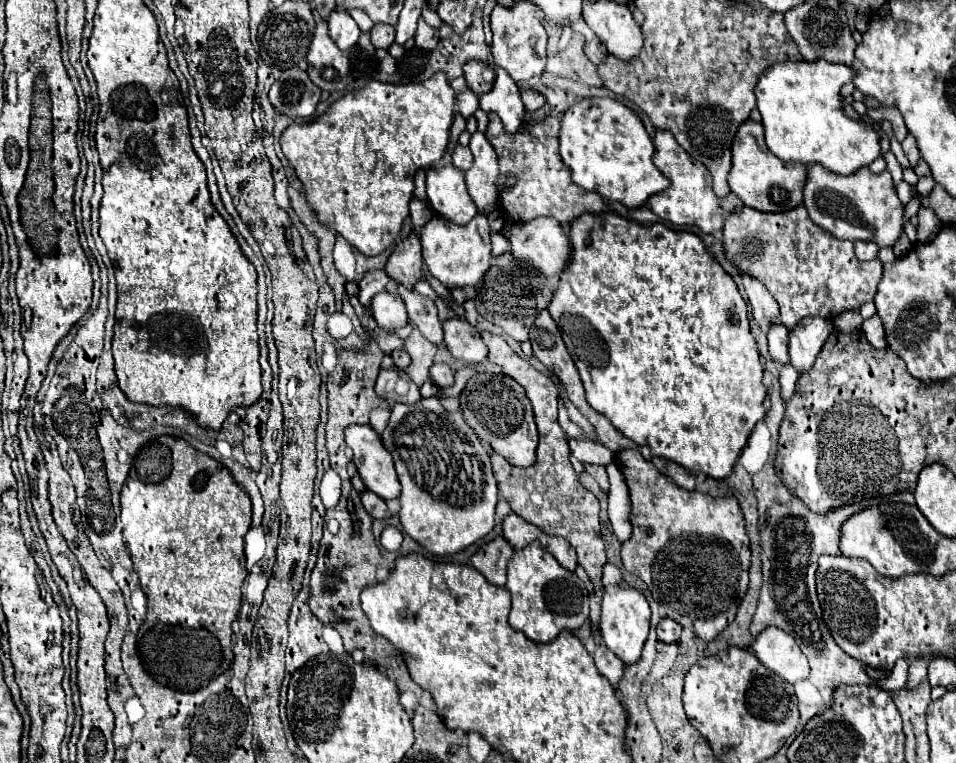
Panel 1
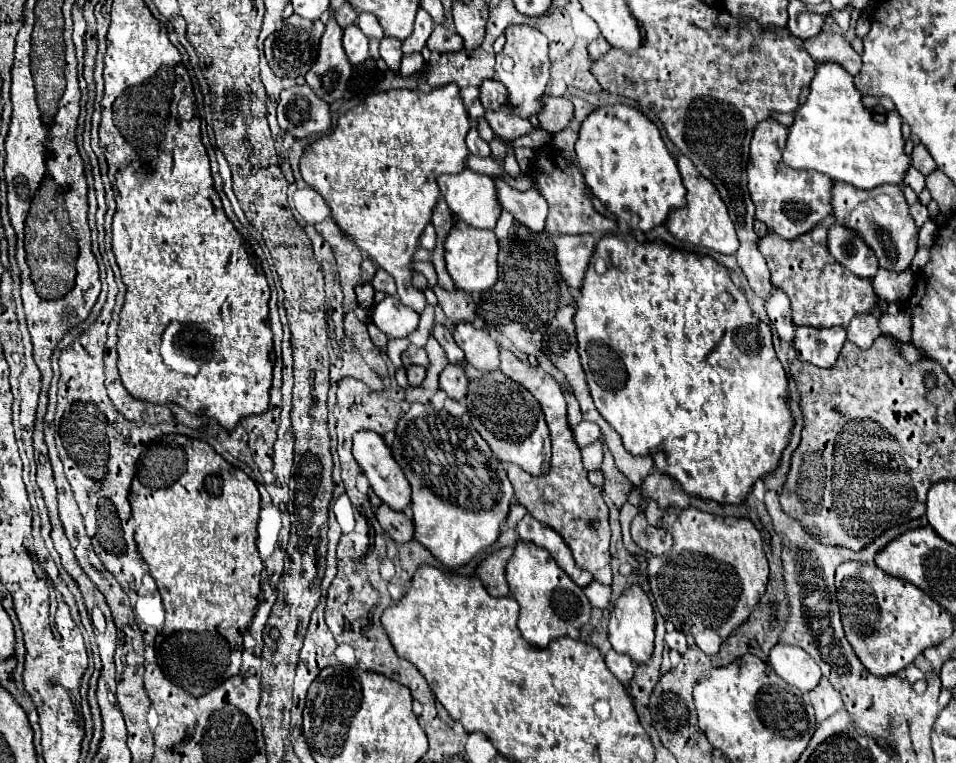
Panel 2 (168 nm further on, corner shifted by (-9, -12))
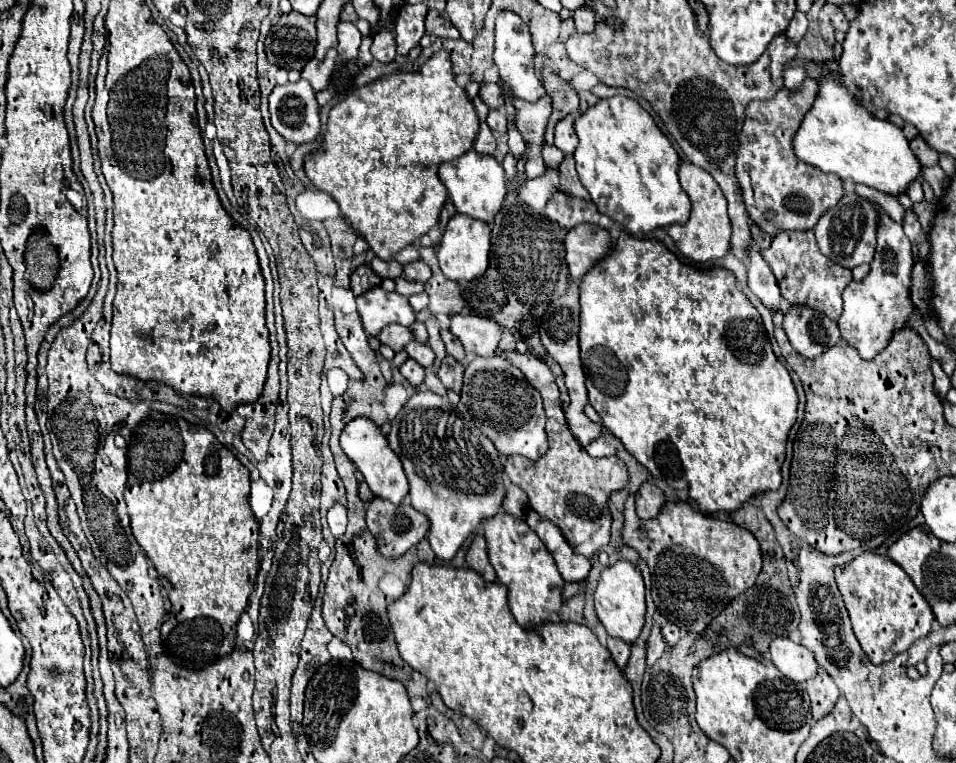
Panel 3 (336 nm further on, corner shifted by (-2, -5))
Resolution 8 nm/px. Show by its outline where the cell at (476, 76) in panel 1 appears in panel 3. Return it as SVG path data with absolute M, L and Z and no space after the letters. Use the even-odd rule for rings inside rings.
M482 83L480 97L490 109L502 109L504 107L504 93L502 93L500 85L496 85L496 83Z

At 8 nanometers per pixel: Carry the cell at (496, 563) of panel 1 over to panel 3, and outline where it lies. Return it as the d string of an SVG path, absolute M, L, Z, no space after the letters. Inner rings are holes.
M476 533L468 553L466 553L466 563L482 575L484 581L496 581L496 573L494 567L488 561L488 553L486 553L486 539L482 533Z

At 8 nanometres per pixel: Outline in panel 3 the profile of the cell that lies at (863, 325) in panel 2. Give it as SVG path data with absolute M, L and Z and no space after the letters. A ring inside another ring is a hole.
M882 213L878 227L878 247L874 261L870 265L870 273L862 279L862 285L848 285L848 289L844 289L844 311L838 319L842 339L848 341L856 351L860 351L860 357L872 359L876 357L876 353L884 351L892 335L904 329L910 315L914 313L916 307L910 299L912 265L912 245L904 235L902 225L898 225L886 213Z

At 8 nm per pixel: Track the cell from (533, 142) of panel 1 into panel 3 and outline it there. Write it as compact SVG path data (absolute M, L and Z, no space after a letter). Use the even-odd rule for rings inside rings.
M558 193L548 201L546 217L550 221L556 221L562 229L572 229L580 223L594 223L604 229L612 227L612 219L604 217L592 201L570 197L564 193Z

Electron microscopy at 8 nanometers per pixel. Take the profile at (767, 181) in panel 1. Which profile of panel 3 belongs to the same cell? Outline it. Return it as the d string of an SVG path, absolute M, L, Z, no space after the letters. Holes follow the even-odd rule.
M806 77L798 89L784 87L776 93L776 97L772 97L772 101L752 101L738 137L740 147L736 153L736 175L740 185L744 185L742 197L748 217L772 237L786 229L814 229L816 221L828 209L836 207L844 195L840 177L820 173L820 169L812 169L812 165L796 161L796 153L792 153L792 137L800 127L804 113L808 113L812 101L816 99L816 85L818 83L814 79Z

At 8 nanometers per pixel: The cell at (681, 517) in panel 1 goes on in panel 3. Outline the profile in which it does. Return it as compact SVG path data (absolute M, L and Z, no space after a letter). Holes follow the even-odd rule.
M630 497L624 517L624 541L634 547L650 567L652 599L658 611L688 631L702 633L722 607L754 585L762 569L758 541L748 529L732 521L708 517L686 501L664 503L654 521L640 521Z

